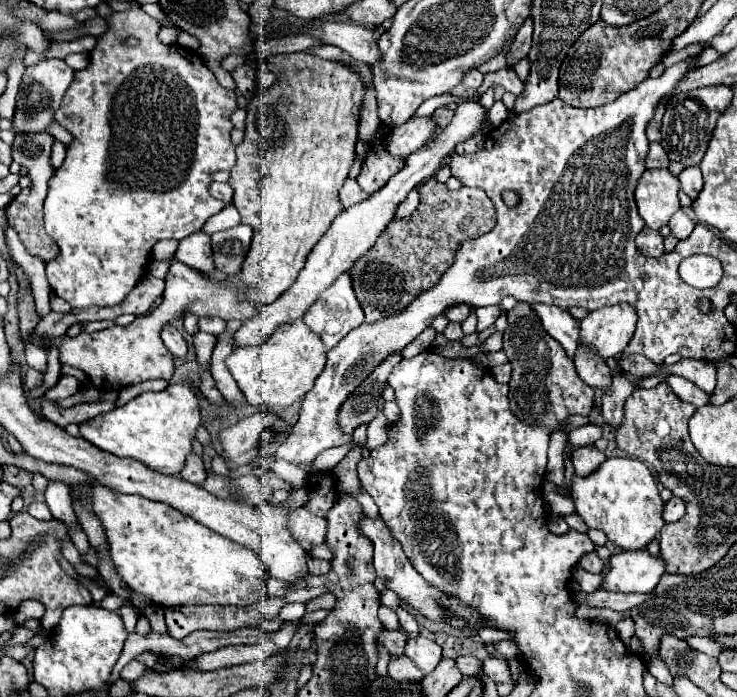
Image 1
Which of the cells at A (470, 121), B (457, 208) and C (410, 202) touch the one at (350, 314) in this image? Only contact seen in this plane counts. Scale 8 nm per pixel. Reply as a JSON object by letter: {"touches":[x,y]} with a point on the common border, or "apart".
{"A":{"touches":[322,292]},"B":{"touches":[356,296]},"C":"apart"}

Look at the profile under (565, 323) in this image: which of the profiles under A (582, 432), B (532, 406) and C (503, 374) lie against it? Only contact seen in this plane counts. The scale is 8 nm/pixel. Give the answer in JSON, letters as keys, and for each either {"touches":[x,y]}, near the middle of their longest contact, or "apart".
{"A":"apart","B":{"touches":[548,333]},"C":"apart"}

